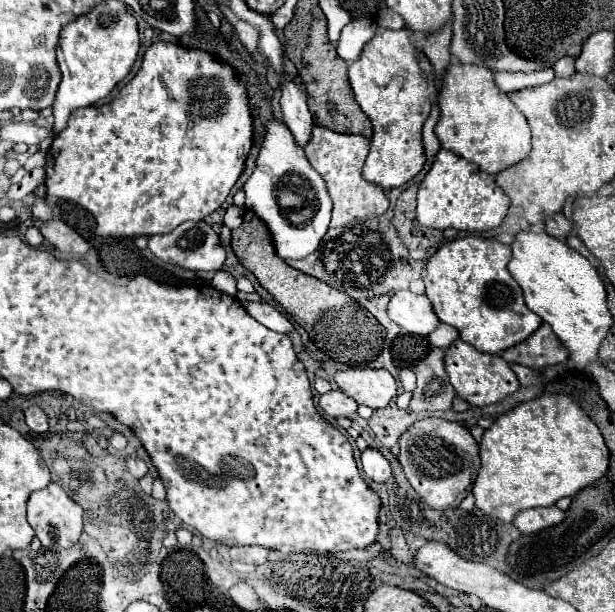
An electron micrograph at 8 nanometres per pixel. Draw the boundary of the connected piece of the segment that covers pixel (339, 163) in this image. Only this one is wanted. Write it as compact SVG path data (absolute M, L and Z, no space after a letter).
M318 125L312 129L312 139L308 141L308 147L304 147L304 153L310 165L326 181L326 189L332 199L330 227L342 227L354 219L370 219L382 215L388 209L388 199L384 191L380 191L378 185L364 181L360 175L368 149L370 149L370 141L362 135L342 135Z

